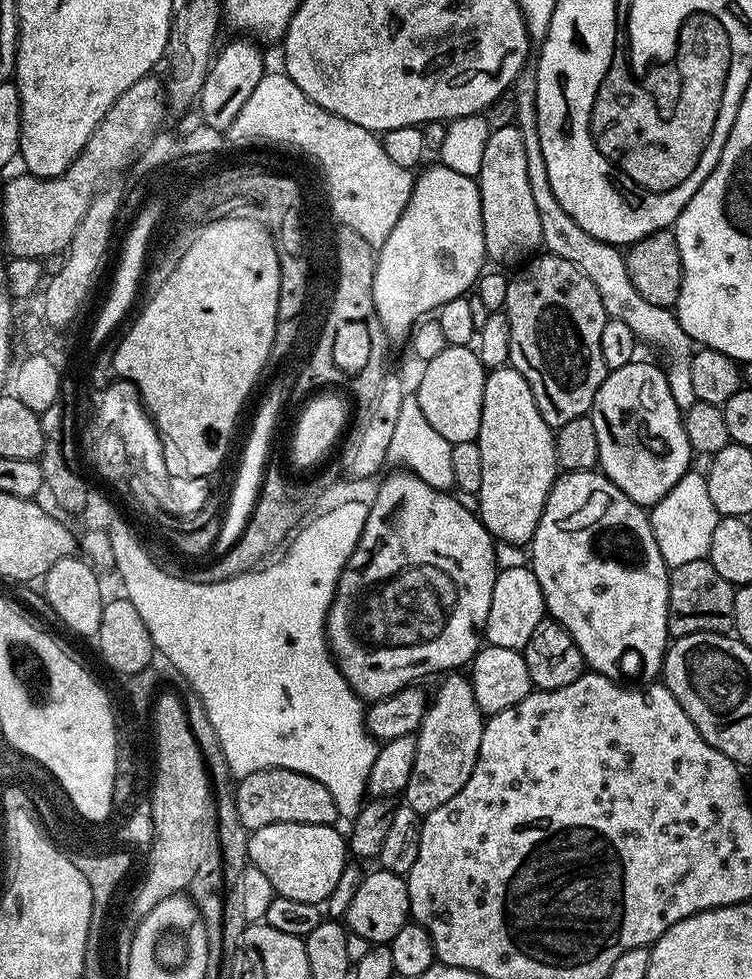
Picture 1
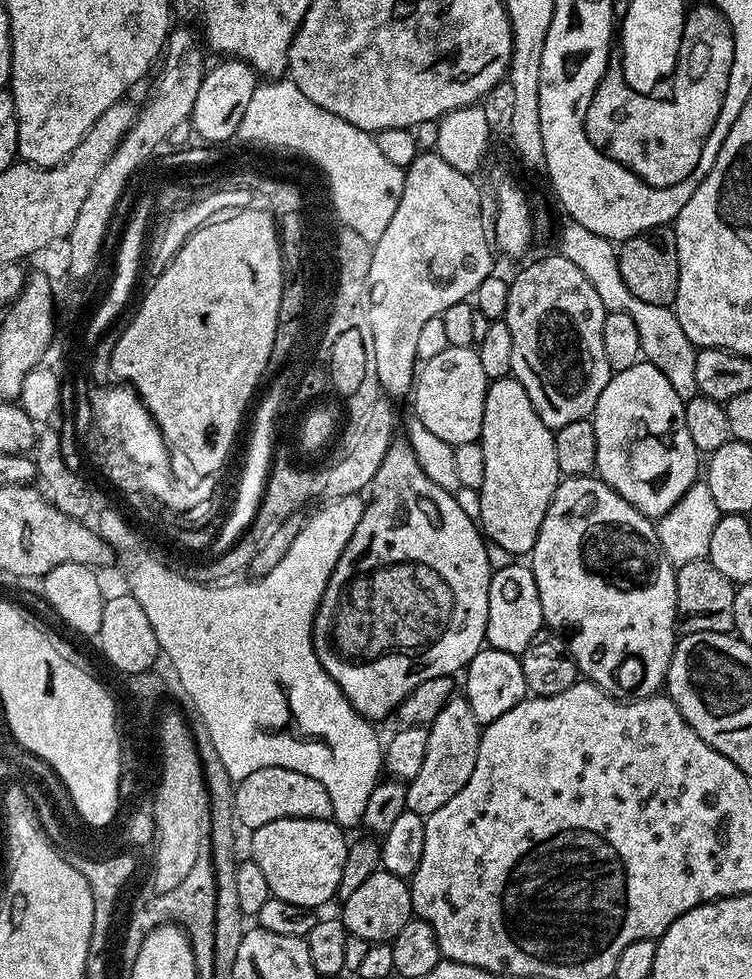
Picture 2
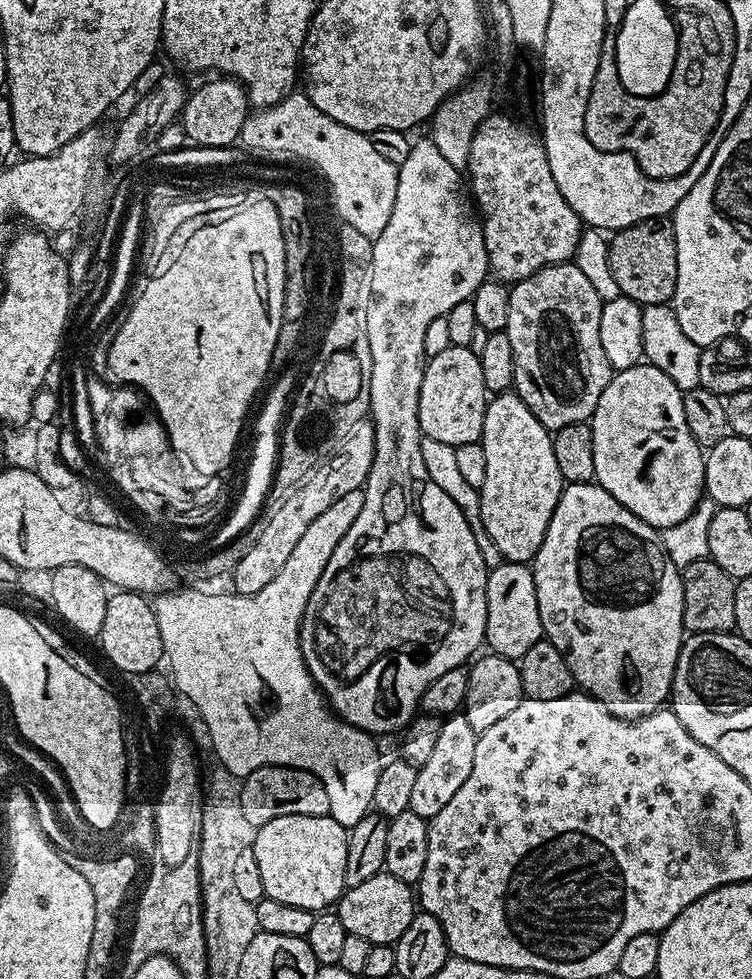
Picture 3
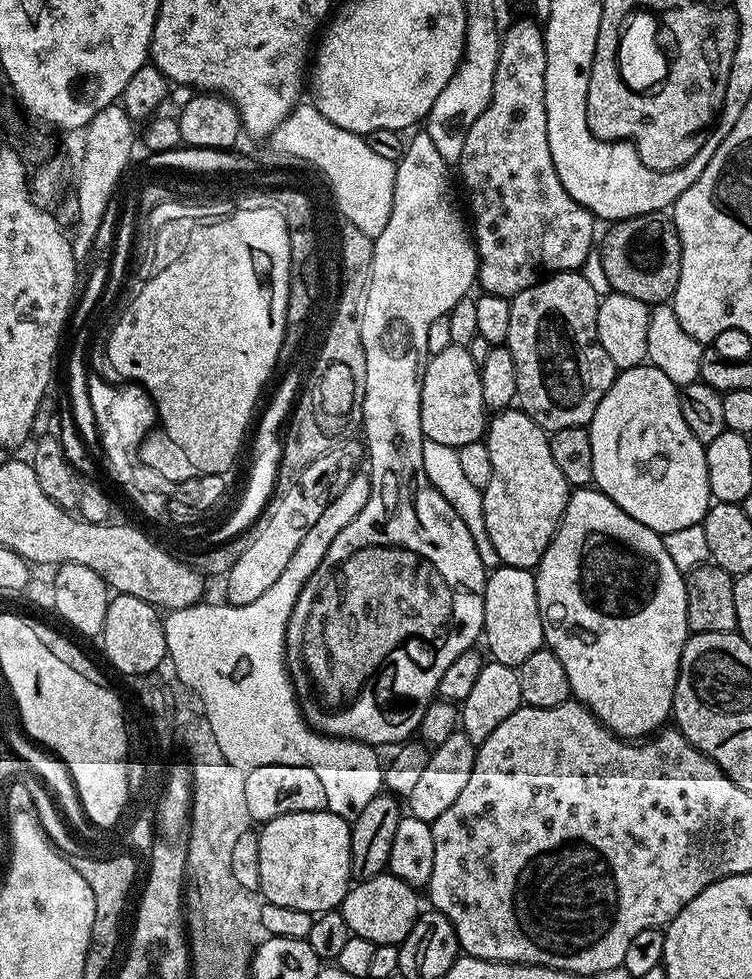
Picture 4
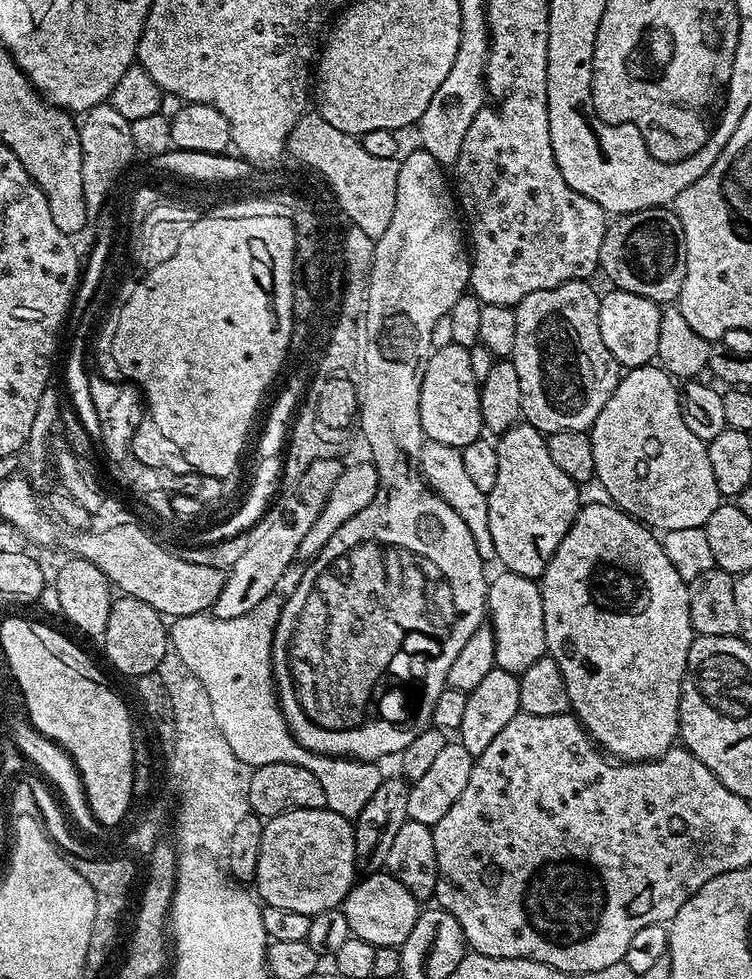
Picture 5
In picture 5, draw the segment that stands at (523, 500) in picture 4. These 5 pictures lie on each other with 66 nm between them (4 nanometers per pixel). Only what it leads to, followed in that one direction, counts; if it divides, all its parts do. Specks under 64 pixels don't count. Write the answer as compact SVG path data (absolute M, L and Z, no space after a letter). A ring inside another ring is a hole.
M521 422L512 427L510 432L499 433L498 451L500 453L500 473L494 482L494 490L488 492L492 510L492 533L494 534L494 550L498 560L507 571L522 574L526 578L536 580L543 577L550 558L554 558L554 550L566 538L570 526L580 513L582 499L581 489L573 485L572 480L554 466L548 456L547 439L535 431L531 424Z

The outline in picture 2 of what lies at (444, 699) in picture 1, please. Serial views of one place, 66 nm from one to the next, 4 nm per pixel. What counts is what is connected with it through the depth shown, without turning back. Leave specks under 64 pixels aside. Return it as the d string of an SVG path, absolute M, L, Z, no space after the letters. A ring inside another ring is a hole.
M457 694L442 708L442 714L434 718L427 725L428 742L426 744L426 759L422 762L422 770L408 785L407 811L427 818L434 814L434 810L442 810L462 786L474 774L474 762L478 758L478 746L482 725L474 718L474 710L470 710L467 700L463 695Z

